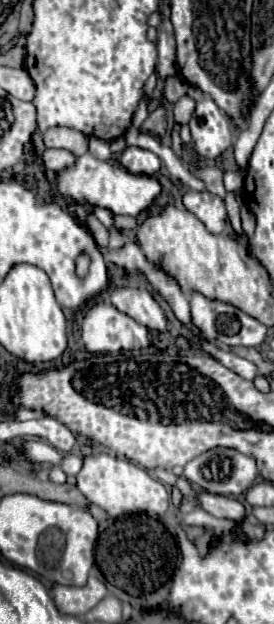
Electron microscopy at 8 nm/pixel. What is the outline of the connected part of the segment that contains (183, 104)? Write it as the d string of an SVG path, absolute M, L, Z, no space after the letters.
M183 96L177 104L175 104L175 110L173 110L173 116L175 116L175 124L183 126L189 122L191 114L193 114L193 108L195 108L195 102L189 98L189 96Z

